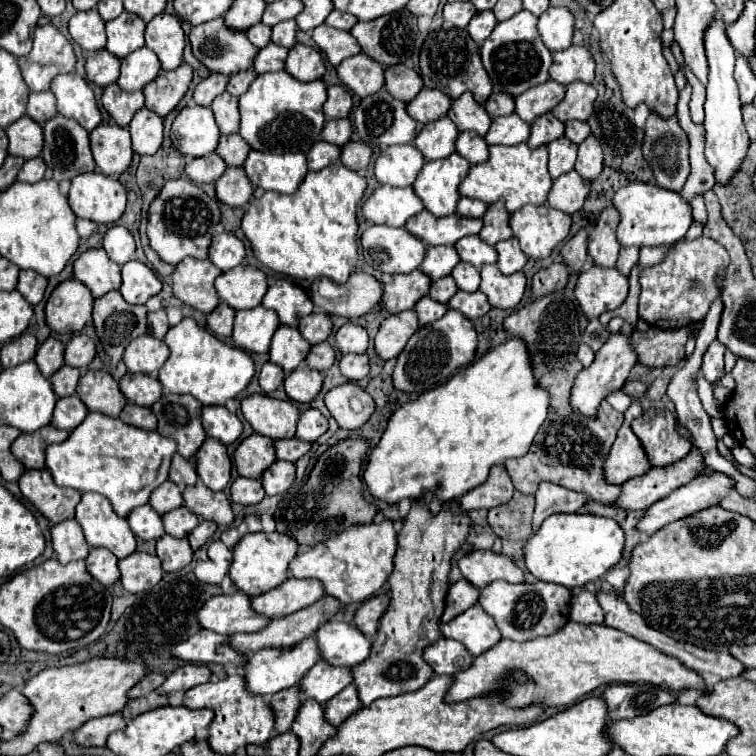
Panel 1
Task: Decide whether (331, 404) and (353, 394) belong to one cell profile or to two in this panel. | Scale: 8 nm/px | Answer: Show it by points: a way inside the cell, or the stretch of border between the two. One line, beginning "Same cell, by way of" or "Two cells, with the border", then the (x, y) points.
Same cell, by way of (342, 396)

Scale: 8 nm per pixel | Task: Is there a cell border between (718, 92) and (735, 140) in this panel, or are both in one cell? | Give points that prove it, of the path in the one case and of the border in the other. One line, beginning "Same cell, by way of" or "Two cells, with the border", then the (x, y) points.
Same cell, by way of (739, 138)

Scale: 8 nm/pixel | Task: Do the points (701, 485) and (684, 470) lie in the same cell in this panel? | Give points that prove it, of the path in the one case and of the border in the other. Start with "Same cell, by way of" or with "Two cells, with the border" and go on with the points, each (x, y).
Two cells, with the border (644, 511), (658, 500), (663, 500), (674, 490), (677, 490), (684, 484), (688, 484), (690, 480), (699, 475)

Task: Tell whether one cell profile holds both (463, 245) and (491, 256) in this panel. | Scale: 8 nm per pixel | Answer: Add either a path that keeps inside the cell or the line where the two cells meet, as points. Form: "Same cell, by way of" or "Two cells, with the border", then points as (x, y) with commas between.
Same cell, by way of (477, 248)

